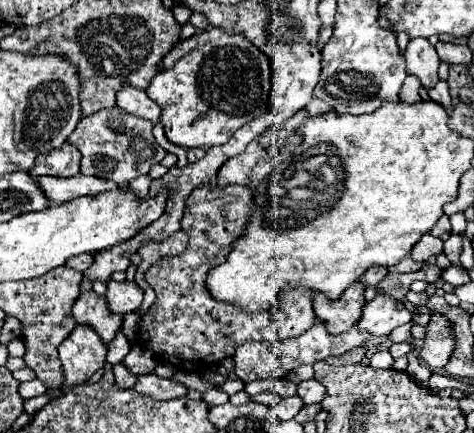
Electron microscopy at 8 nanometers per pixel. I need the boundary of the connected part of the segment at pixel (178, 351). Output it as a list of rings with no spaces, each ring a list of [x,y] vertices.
[[[223,186],[215,190],[195,190],[191,198],[187,198],[187,214],[181,220],[181,230],[189,236],[187,248],[173,256],[163,258],[157,264],[153,264],[145,272],[145,282],[155,290],[155,302],[153,306],[141,316],[139,326],[139,344],[147,350],[151,350],[161,364],[171,364],[177,370],[183,372],[195,372],[201,374],[203,370],[213,368],[223,358],[229,358],[235,354],[235,348],[245,342],[281,342],[285,338],[301,336],[305,330],[309,330],[315,324],[315,312],[313,312],[313,294],[311,290],[287,290],[283,298],[279,300],[279,306],[275,310],[263,312],[263,314],[243,314],[241,310],[235,310],[235,306],[227,306],[225,302],[215,302],[211,294],[207,294],[207,288],[203,286],[207,272],[223,258],[227,258],[231,250],[231,242],[239,238],[239,234],[245,230],[249,222],[249,212],[253,208],[253,192],[247,186]]]

